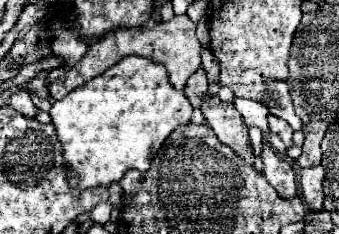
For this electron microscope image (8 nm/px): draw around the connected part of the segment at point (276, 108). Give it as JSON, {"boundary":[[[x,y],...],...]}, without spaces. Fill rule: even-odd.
{"boundary":[[[274,81],[272,83],[272,99],[268,103],[268,111],[272,115],[288,121],[294,131],[302,129],[302,121],[294,113],[294,105],[292,105],[292,99],[290,99],[290,91],[288,91],[288,85],[284,81]]]}

